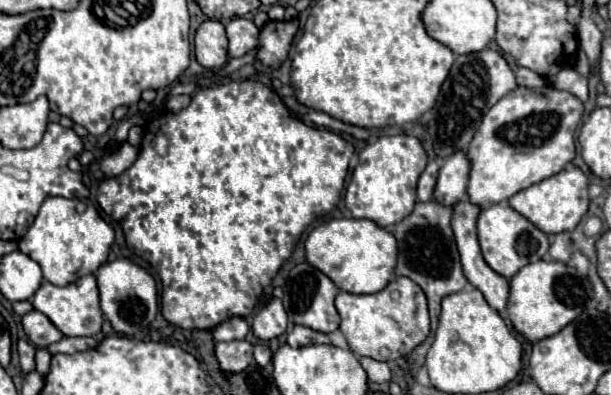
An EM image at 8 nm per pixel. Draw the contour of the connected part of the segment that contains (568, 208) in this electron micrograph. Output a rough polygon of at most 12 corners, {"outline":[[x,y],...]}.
{"outline":[[569,165],[509,199],[543,233],[573,231],[589,207]]}

